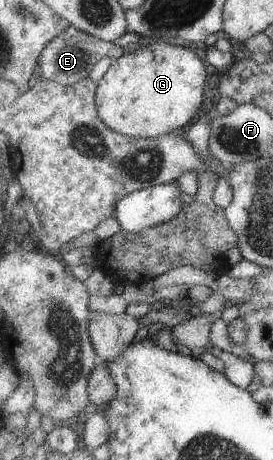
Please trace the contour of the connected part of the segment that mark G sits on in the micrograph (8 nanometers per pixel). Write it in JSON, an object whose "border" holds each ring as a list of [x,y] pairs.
{"border":[[[165,42],[156,43],[153,47],[140,45],[137,50],[111,62],[107,72],[98,81],[96,107],[100,119],[112,131],[138,139],[154,139],[160,135],[172,134],[194,121],[194,117],[198,117],[198,111],[202,109],[202,103],[206,99],[206,81],[206,63],[196,55],[196,51]]]}

